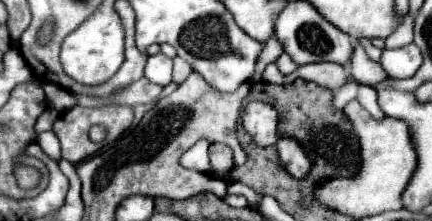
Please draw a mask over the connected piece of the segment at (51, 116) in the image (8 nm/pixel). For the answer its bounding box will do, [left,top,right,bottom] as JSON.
[34,107,58,133]

